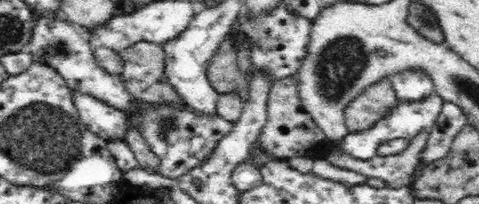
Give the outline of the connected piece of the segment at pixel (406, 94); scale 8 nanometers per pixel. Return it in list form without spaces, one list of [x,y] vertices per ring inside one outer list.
[[[422,72],[397,73],[388,79],[400,102],[418,103],[435,95],[432,80]]]

